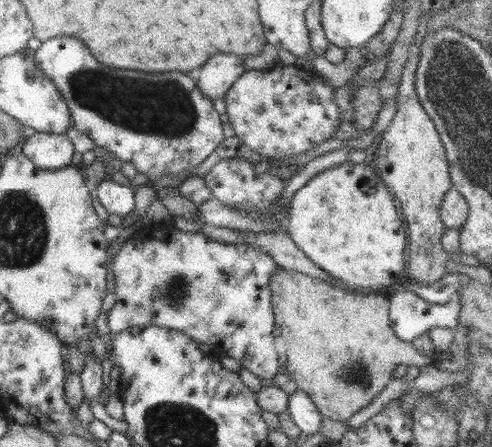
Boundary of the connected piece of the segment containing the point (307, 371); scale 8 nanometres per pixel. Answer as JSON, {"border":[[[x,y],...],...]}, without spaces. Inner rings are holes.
{"border":[[[281,267],[275,269],[269,290],[276,326],[281,330],[281,337],[287,346],[285,370],[298,388],[309,395],[323,417],[332,421],[347,422],[355,413],[373,402],[393,378],[392,374],[399,364],[421,368],[429,362],[423,353],[399,339],[390,326],[389,295],[351,292],[342,285]]]}

